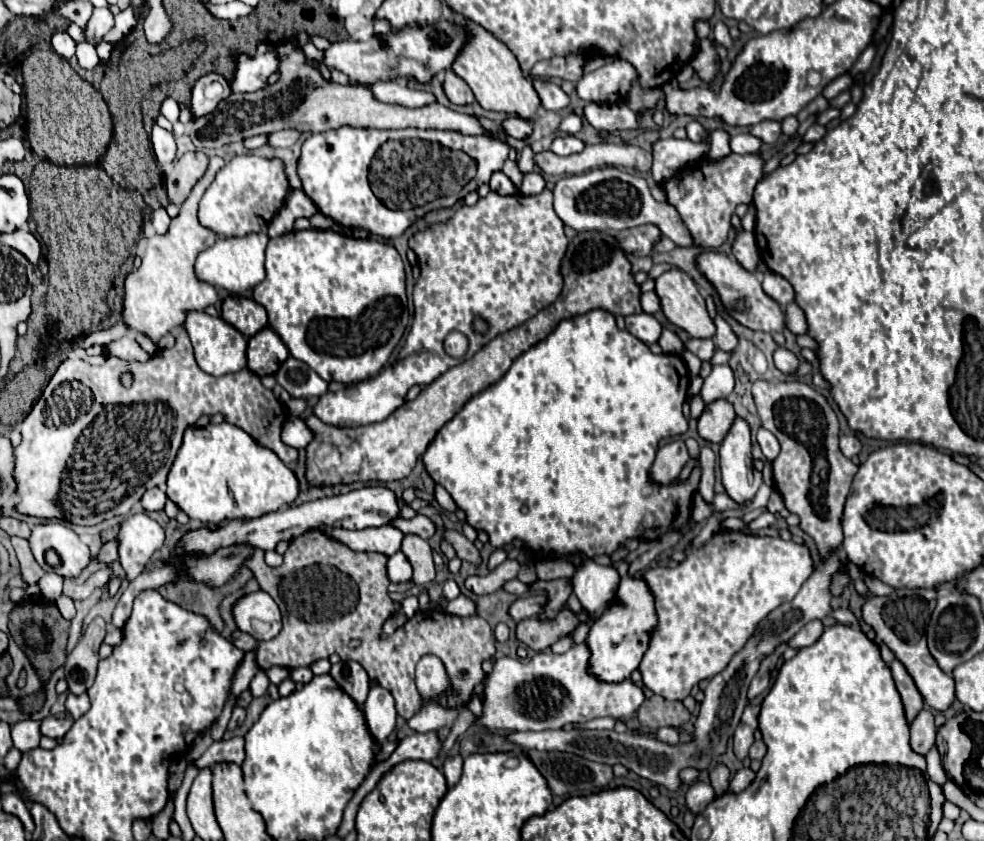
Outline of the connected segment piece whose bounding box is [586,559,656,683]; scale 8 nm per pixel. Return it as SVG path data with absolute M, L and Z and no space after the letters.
M624 560L613 562L613 567L620 575L620 587L616 599L620 603L612 603L604 613L592 623L586 645L590 649L588 673L606 683L620 683L630 677L634 669L638 669L648 643L650 633L656 627L656 611L654 611L654 597L646 583L638 577L628 577L629 564Z

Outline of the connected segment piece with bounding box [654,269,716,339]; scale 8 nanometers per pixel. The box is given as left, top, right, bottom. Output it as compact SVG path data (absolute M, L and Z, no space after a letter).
M670 269L656 277L654 291L670 323L688 331L690 337L714 337L716 327L706 313L706 303L694 281L682 269Z

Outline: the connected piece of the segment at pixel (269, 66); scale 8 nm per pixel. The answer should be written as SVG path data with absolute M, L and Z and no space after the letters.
M274 51L264 55L238 55L236 73L232 81L234 93L252 93L268 85L268 77L278 69L278 59Z

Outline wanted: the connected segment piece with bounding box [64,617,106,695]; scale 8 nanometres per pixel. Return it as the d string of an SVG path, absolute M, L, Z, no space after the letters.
M96 617L84 629L84 635L76 643L76 647L66 655L64 675L74 695L88 691L90 685L94 683L98 667L98 649L104 641L104 635L106 635L106 623L102 617Z

